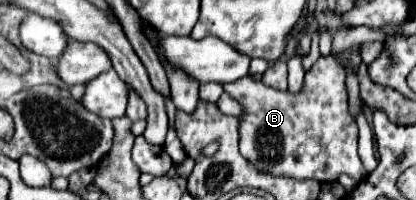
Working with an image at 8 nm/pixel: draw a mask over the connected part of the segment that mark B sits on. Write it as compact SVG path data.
M343 26L333 36L333 50L329 56L321 56L305 74L305 84L299 94L281 92L265 86L251 76L243 76L235 82L221 84L223 92L243 104L241 154L271 174L283 174L297 180L313 178L319 182L337 180L339 174L351 176L361 182L367 172L357 156L357 124L347 110L345 70L339 64L339 54L359 46L363 42L383 42L385 32L371 30L367 26Z

